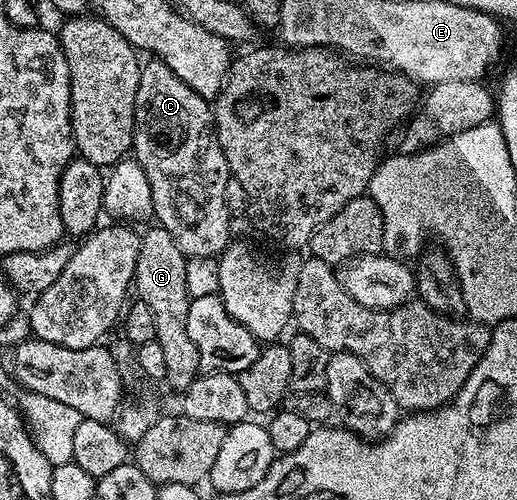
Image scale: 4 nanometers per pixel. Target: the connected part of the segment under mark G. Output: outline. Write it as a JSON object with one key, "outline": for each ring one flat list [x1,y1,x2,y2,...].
{"outline":[[159,224,149,225,148,228,148,231,143,231,140,239,134,290,140,293,137,294,139,301,145,302,154,316,155,342,162,344,165,357,166,376,163,381,176,394,182,394,200,370,198,350,194,347,194,340,190,340,190,332,186,332,186,312,190,301,186,284,189,259,185,258,166,228]]}

